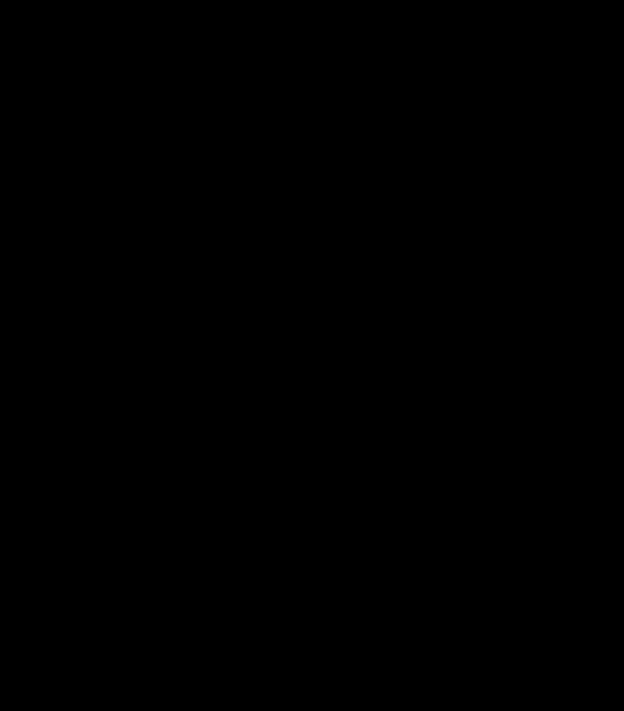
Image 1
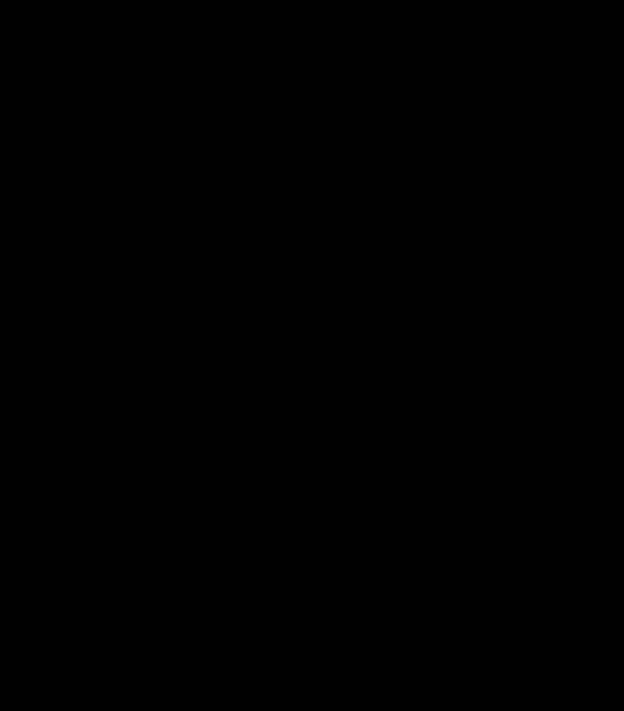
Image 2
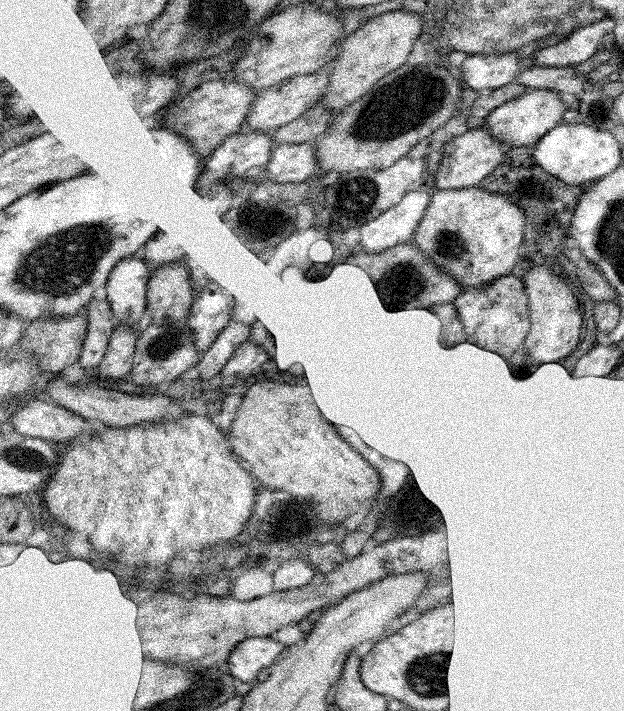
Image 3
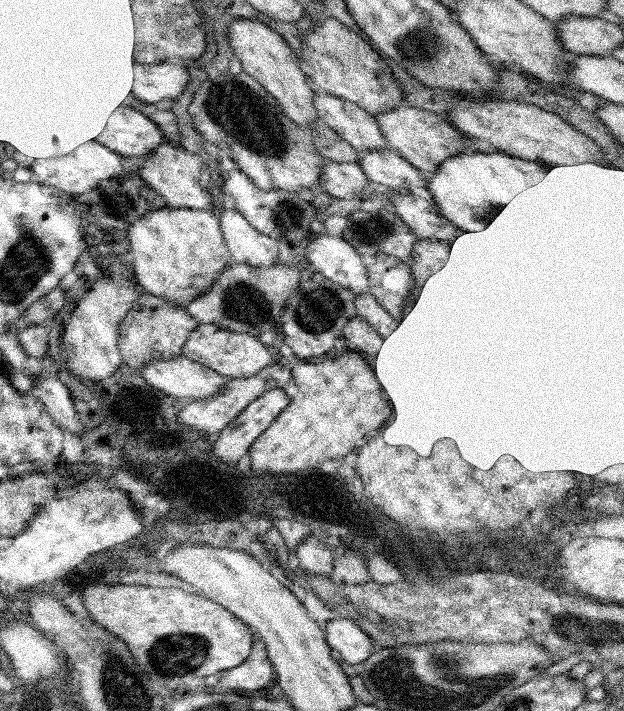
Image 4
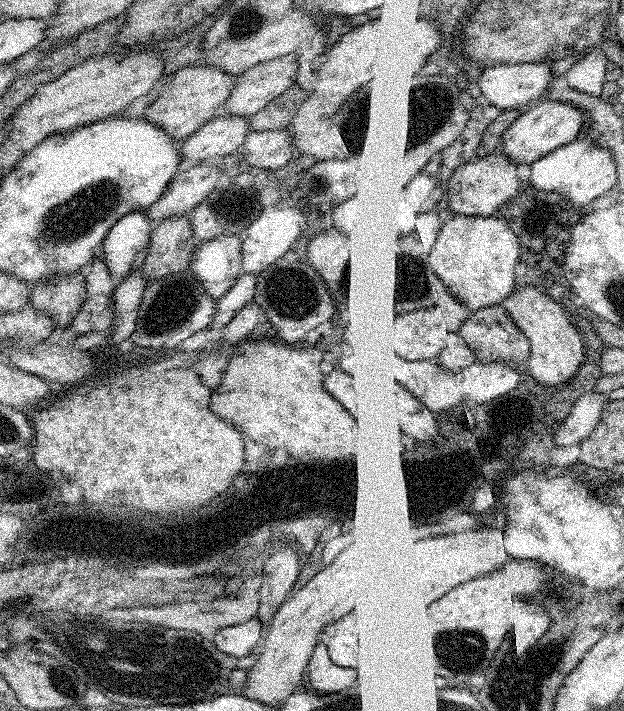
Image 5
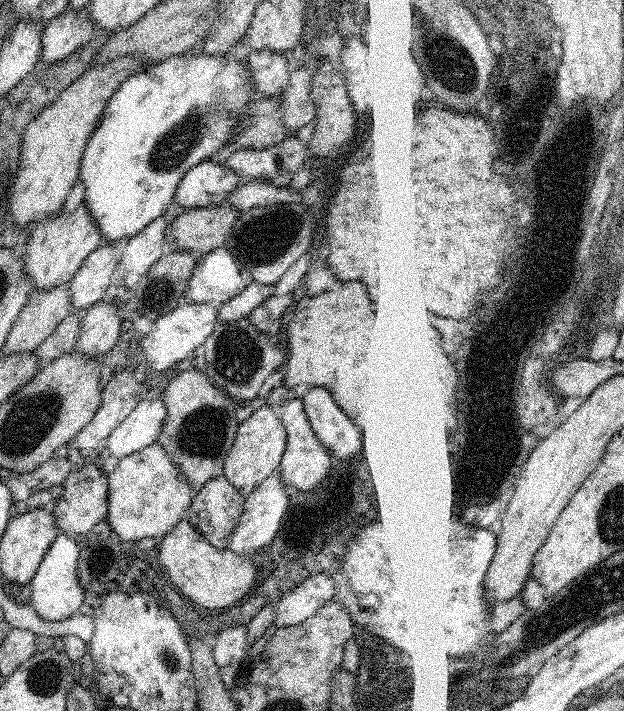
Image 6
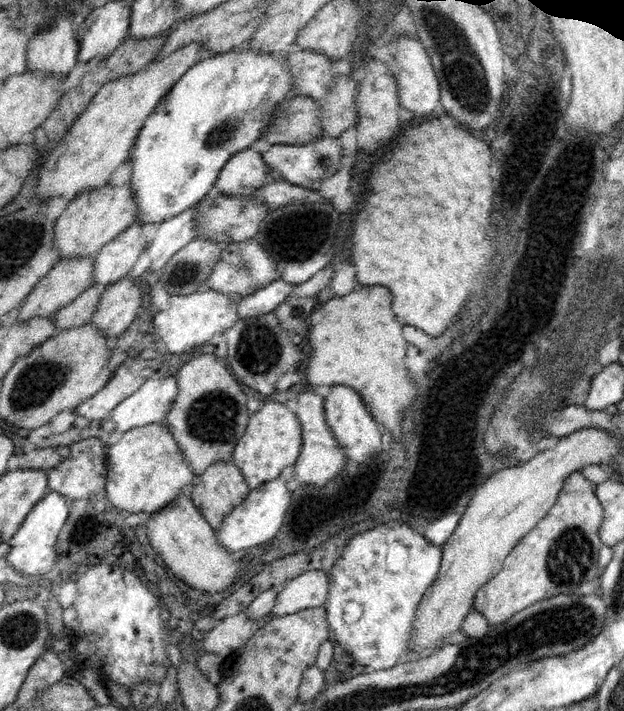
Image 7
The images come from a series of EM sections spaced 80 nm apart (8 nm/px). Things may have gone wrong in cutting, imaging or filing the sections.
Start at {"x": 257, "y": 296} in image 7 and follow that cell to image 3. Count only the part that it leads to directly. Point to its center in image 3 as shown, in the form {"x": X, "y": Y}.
{"x": 211, "y": 363}

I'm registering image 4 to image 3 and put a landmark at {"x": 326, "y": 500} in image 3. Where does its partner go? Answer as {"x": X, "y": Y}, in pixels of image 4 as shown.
{"x": 290, "y": 474}

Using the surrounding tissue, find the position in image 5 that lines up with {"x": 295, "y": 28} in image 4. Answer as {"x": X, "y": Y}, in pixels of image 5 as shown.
{"x": 319, "y": 28}

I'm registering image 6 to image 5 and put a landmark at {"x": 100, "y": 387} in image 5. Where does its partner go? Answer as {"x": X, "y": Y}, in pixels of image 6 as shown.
{"x": 364, "y": 176}

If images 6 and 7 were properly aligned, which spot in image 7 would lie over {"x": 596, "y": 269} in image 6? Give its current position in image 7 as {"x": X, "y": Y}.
{"x": 579, "y": 313}

